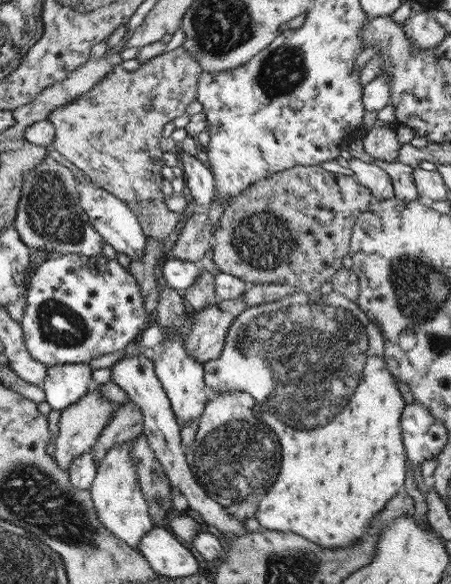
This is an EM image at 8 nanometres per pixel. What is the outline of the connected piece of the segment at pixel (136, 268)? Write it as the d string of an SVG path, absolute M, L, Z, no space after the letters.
M146 238L148 244L145 246L145 255L136 262L129 264L129 271L132 277L138 283L140 295L142 295L142 305L144 305L144 313L152 319L152 311L155 310L156 300L158 297L158 287L156 287L156 278L154 277L154 265L156 260L162 256L162 241L155 241Z

